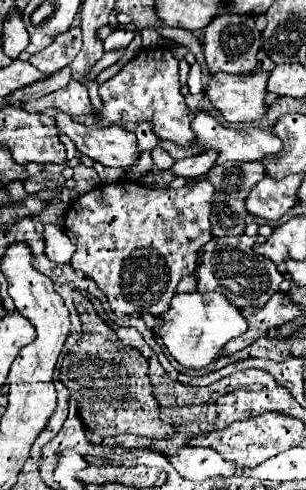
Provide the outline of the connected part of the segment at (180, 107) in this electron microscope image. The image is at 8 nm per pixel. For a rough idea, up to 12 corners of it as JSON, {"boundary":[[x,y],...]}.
{"boundary":[[167,47],[141,49],[99,87],[101,125],[153,121],[159,139],[193,141]]}

